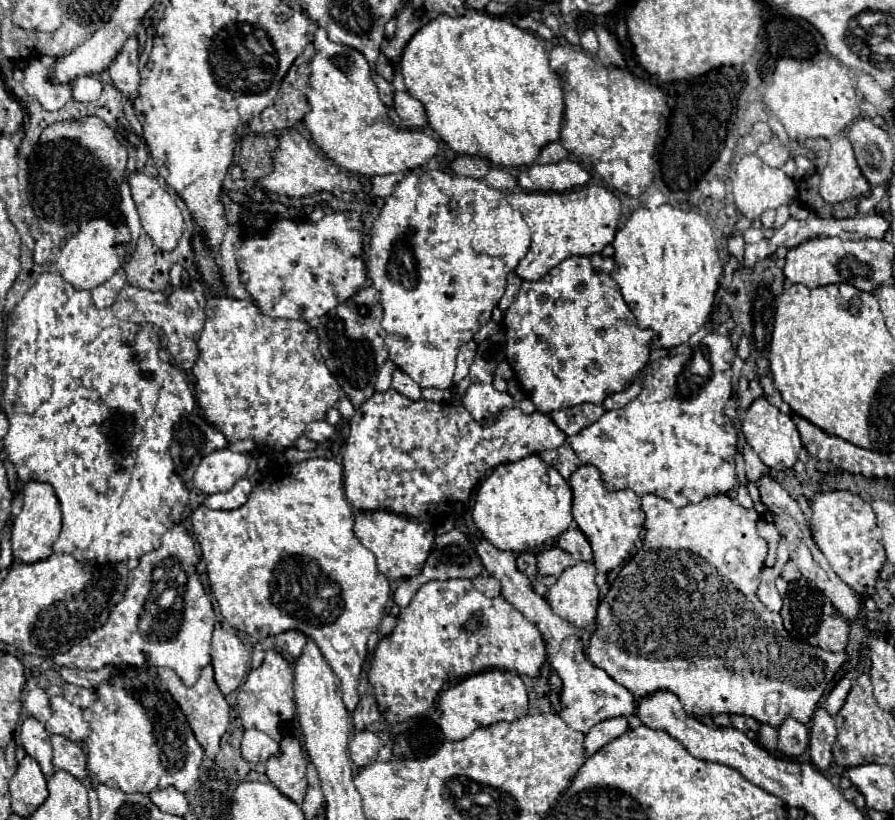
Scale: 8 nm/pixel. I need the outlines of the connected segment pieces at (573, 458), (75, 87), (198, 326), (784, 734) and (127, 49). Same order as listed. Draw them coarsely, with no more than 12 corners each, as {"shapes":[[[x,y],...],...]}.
{"shapes":[[[565,446],[539,452],[563,480],[579,466],[577,454]],[[83,76],[71,84],[75,102],[93,102],[103,84],[99,76]],[[125,286],[111,310],[159,326],[181,370],[193,368],[205,312],[189,288]],[[787,716],[779,724],[779,750],[787,758],[809,746],[809,728]],[[129,38],[107,68],[115,88],[127,100],[141,82],[139,44]]]}

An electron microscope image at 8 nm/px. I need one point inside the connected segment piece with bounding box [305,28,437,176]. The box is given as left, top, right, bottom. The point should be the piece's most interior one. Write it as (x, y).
(346, 118)

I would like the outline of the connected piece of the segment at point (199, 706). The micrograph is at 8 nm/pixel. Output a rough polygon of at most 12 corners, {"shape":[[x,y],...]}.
{"shape":[[205,668],[195,686],[159,676],[183,710],[195,740],[213,758],[230,725],[230,706]]}

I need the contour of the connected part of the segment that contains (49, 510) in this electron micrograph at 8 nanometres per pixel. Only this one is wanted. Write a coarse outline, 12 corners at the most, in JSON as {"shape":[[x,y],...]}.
{"shape":[[23,486],[11,528],[13,558],[23,564],[53,554],[61,530],[51,486]]}

